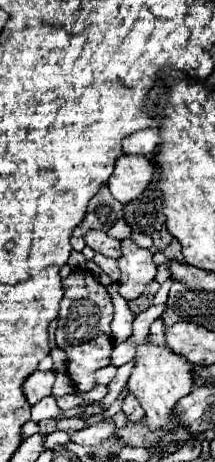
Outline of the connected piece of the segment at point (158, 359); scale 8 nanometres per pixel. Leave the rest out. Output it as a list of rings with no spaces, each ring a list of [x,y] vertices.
[[[144,340],[140,344],[136,344],[136,356],[134,356],[134,368],[132,374],[128,378],[128,392],[134,394],[140,402],[140,406],[146,412],[146,420],[148,426],[152,428],[164,428],[168,430],[168,438],[164,438],[164,442],[160,444],[168,444],[168,442],[184,442],[190,438],[190,434],[186,430],[174,430],[174,422],[170,420],[170,410],[172,406],[186,394],[190,394],[192,390],[192,366],[186,362],[184,356],[172,352],[170,348],[162,348],[158,344],[154,344],[152,340]]]

